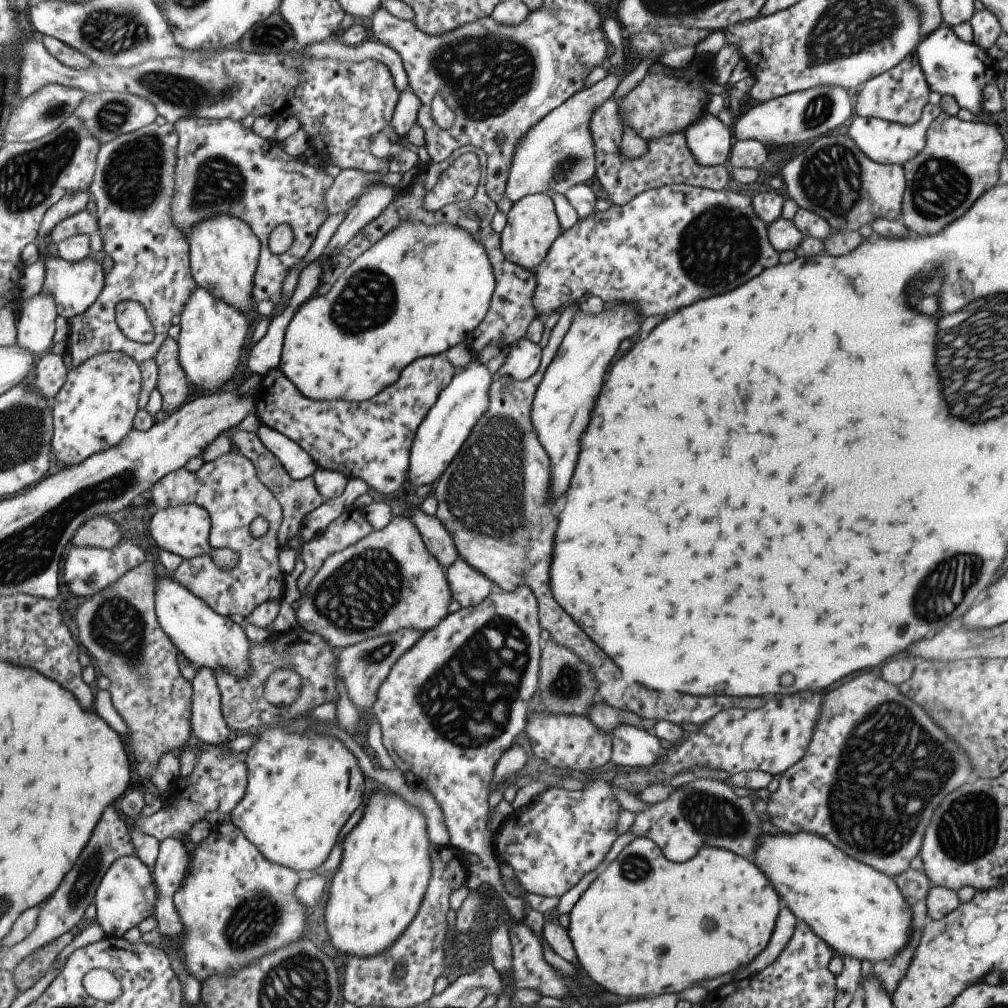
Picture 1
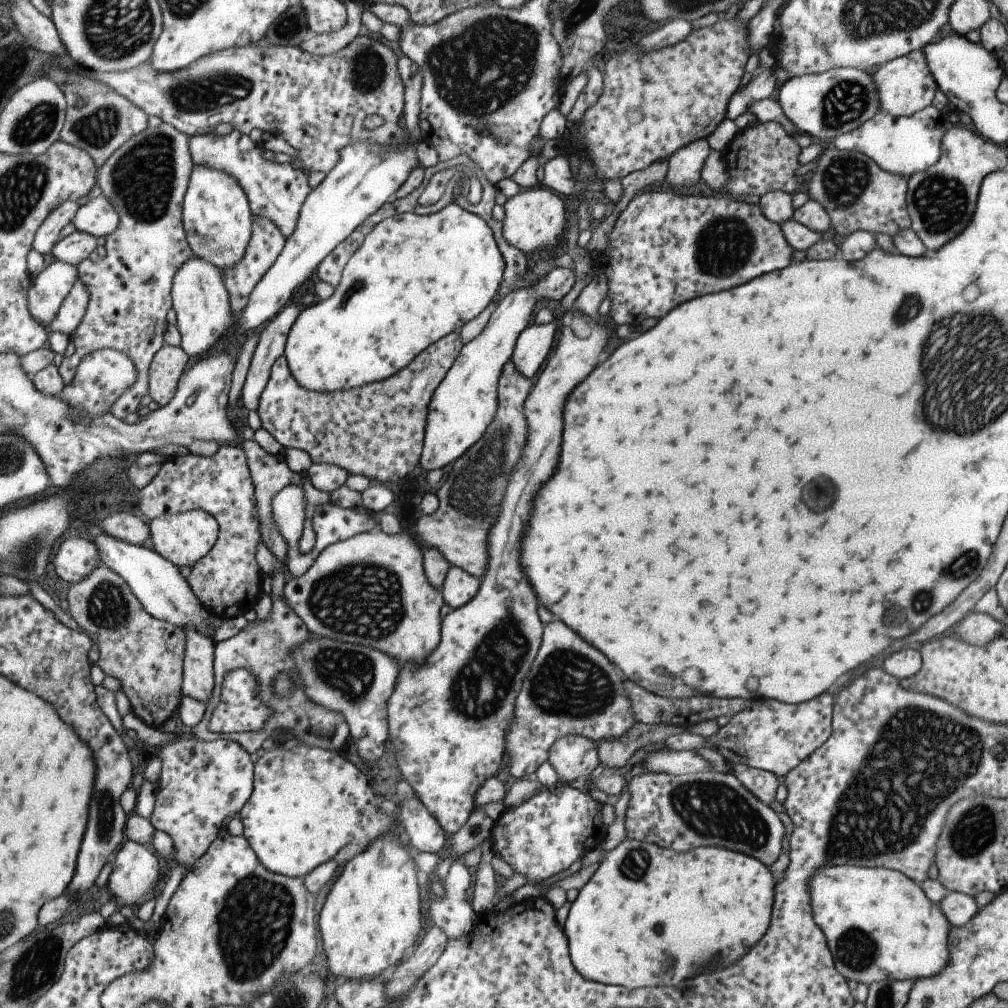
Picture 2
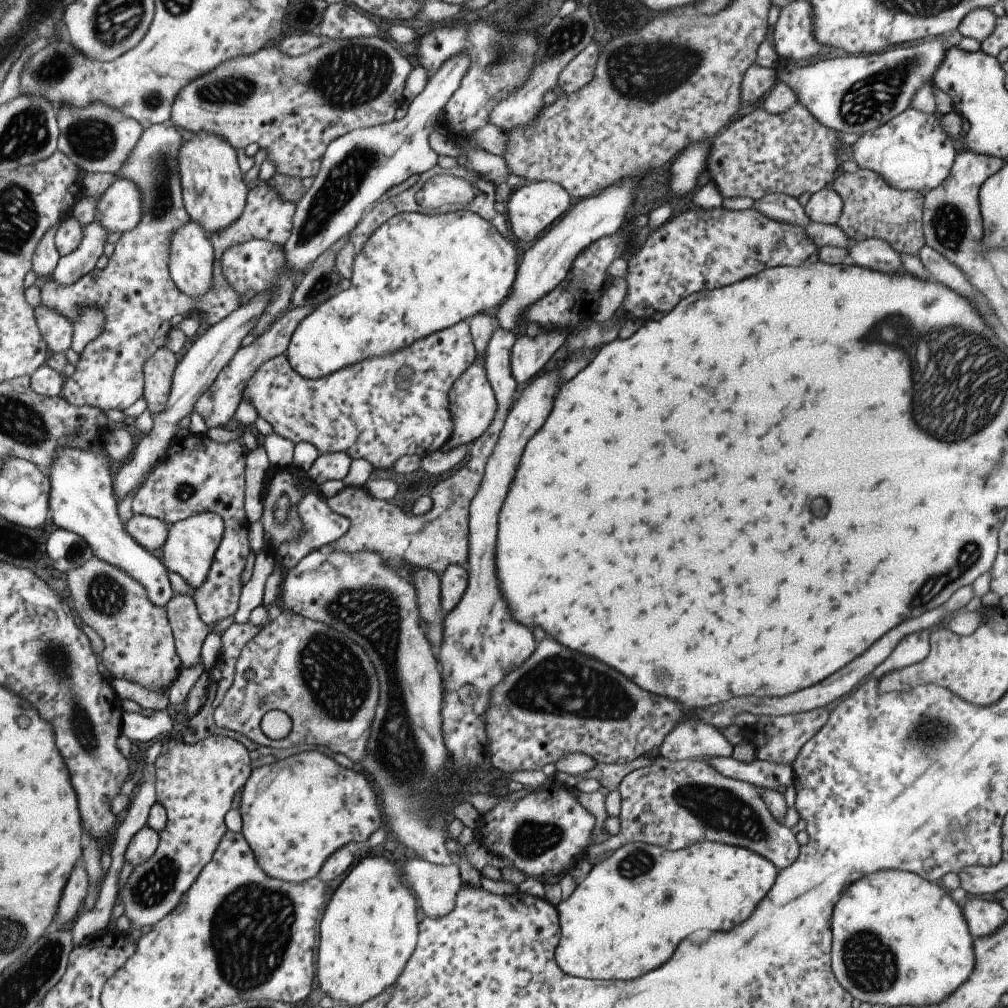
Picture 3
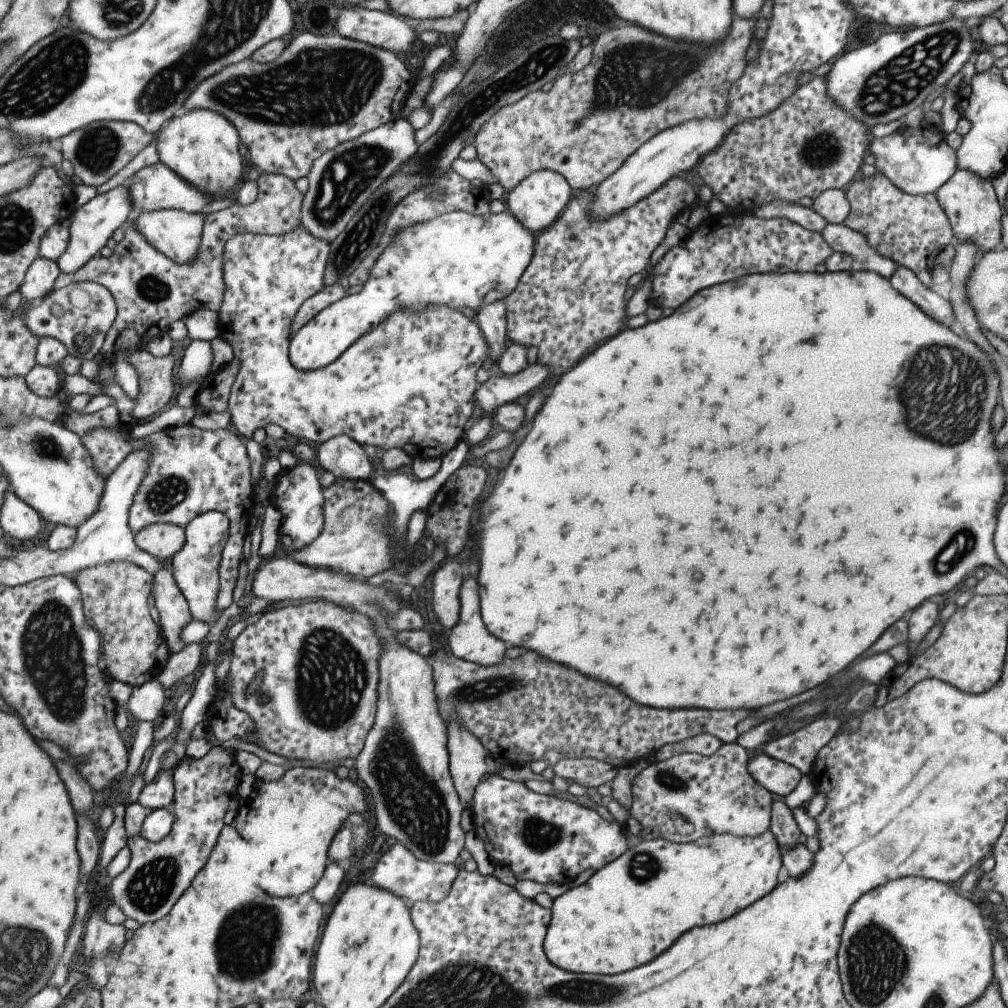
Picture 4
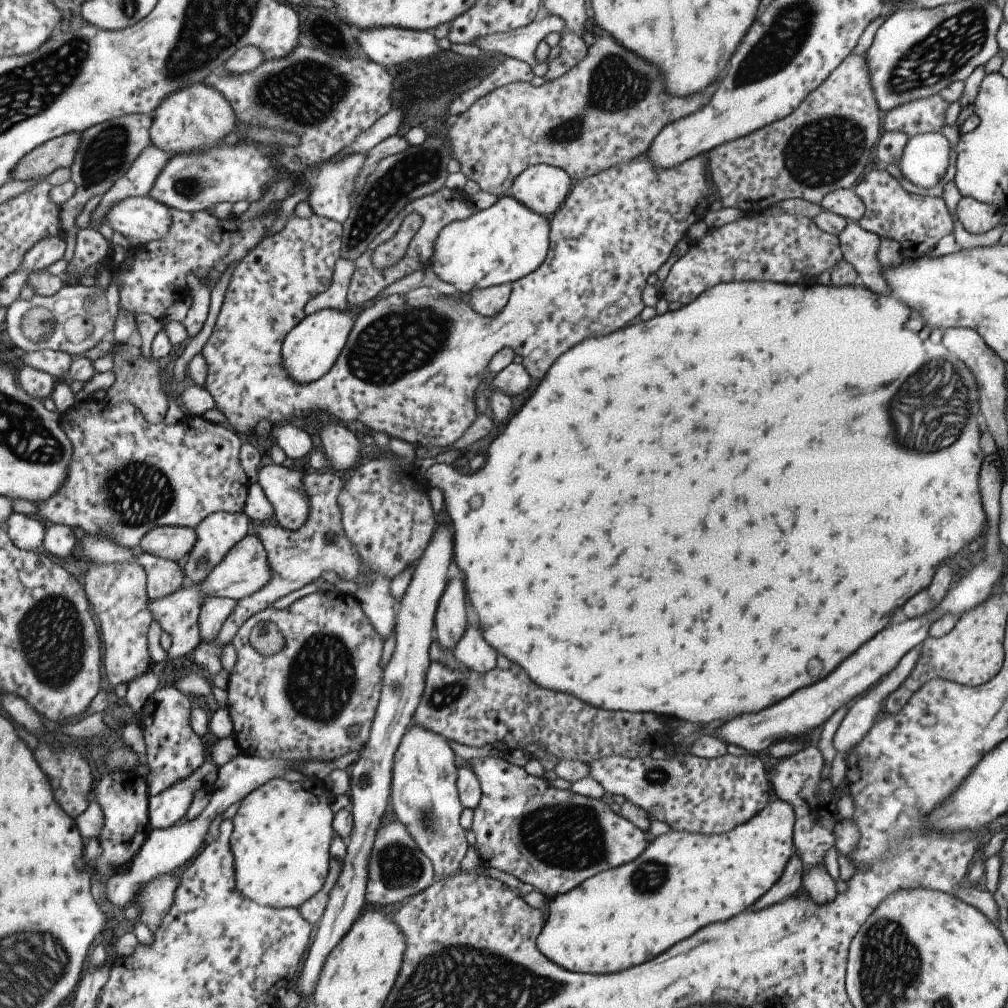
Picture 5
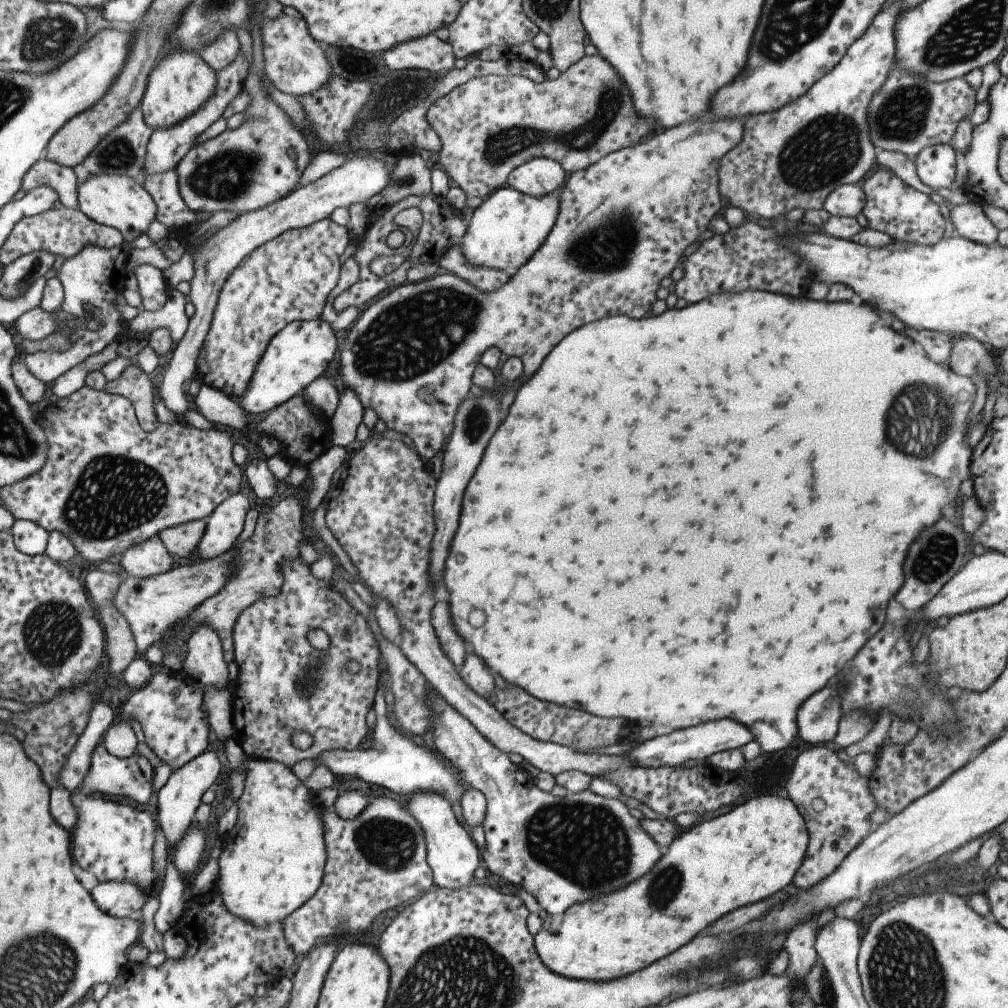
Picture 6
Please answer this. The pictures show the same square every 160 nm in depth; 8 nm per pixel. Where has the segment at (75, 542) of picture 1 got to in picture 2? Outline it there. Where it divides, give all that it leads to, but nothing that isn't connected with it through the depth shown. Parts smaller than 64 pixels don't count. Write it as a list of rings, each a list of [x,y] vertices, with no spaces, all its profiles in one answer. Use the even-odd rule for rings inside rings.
[[[127,512],[107,515],[100,522],[100,528],[108,535],[132,545],[150,545],[151,543],[150,523],[145,523],[141,518]]]

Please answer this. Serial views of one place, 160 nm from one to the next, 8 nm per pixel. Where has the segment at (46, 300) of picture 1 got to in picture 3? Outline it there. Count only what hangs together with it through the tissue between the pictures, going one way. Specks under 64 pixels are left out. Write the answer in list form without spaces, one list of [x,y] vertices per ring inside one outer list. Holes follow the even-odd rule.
[[[98,220],[86,226],[81,246],[74,253],[60,258],[52,280],[60,285],[71,286],[91,273],[105,250],[108,232]]]

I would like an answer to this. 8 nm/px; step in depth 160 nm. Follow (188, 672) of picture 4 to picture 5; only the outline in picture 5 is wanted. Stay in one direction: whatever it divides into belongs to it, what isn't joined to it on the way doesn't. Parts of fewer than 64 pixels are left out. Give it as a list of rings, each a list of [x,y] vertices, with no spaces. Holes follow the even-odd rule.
[[[328,469],[305,474],[303,486],[306,487],[306,495],[310,502],[310,516],[296,531],[288,531],[277,522],[261,524],[257,536],[265,547],[267,562],[270,563],[272,570],[271,580],[252,595],[241,599],[231,616],[223,622],[223,628],[219,630],[219,634],[213,640],[202,640],[197,644],[197,648],[189,653],[187,663],[202,664],[210,674],[216,674],[222,669],[219,660],[220,648],[229,642],[232,644],[239,629],[249,620],[250,616],[271,607],[271,604],[281,596],[285,596],[309,582],[321,581],[321,574],[325,574],[329,570],[345,580],[366,579],[356,548],[342,529],[341,511],[337,501],[340,490],[344,486],[343,477],[343,473]]]

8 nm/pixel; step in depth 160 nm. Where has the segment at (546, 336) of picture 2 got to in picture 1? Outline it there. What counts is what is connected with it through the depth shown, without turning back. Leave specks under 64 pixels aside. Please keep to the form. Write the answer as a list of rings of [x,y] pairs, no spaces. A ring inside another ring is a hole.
[[[525,338],[515,341],[509,346],[504,363],[491,375],[489,384],[496,382],[503,375],[516,381],[529,378],[539,364],[541,349]]]

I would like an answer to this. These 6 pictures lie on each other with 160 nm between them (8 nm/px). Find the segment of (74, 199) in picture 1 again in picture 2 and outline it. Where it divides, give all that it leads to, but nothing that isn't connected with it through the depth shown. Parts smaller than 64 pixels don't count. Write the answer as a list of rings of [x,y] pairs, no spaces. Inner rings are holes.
[[[86,200],[65,201],[38,228],[38,233],[35,235],[35,248],[46,260],[49,260],[49,254],[53,254],[52,250],[61,237],[70,230],[74,218],[78,216],[81,202],[84,203]]]

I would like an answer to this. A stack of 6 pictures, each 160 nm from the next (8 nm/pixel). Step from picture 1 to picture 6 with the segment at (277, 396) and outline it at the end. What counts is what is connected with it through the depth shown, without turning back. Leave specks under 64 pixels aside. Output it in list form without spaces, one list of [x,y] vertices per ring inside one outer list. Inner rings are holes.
[[[705,120],[705,122],[689,122],[681,124],[673,130],[664,130],[651,136],[628,148],[623,148],[601,158],[598,162],[576,171],[567,176],[565,183],[559,186],[559,212],[557,218],[543,245],[531,254],[531,258],[519,266],[515,272],[509,273],[509,280],[490,292],[483,292],[469,284],[467,280],[459,278],[455,274],[439,274],[434,278],[424,279],[417,283],[404,283],[403,285],[393,288],[385,296],[377,298],[373,304],[365,308],[364,314],[358,318],[356,323],[351,326],[351,330],[345,340],[344,348],[339,350],[339,358],[335,360],[339,364],[337,374],[341,378],[343,389],[353,390],[357,394],[357,400],[361,402],[362,408],[371,408],[377,414],[378,421],[385,422],[385,427],[389,428],[403,436],[407,436],[413,443],[416,452],[423,460],[429,461],[447,441],[447,436],[453,430],[453,416],[459,408],[459,404],[469,395],[471,388],[471,376],[475,366],[480,363],[481,354],[491,348],[496,347],[504,356],[515,356],[519,358],[524,368],[523,378],[527,379],[535,370],[539,368],[543,358],[557,345],[557,342],[581,326],[607,316],[616,316],[621,314],[627,318],[641,318],[649,312],[652,304],[656,300],[655,292],[659,286],[665,284],[669,274],[677,266],[677,262],[683,259],[684,250],[692,244],[708,228],[710,220],[715,216],[720,216],[721,198],[718,192],[717,182],[717,164],[719,158],[728,152],[732,147],[739,144],[743,134],[744,120]],[[323,218],[304,228],[281,232],[279,236],[247,254],[247,258],[227,278],[219,294],[213,324],[197,361],[197,374],[203,383],[221,390],[229,397],[243,396],[247,386],[250,386],[255,366],[258,366],[259,358],[266,353],[271,338],[291,322],[319,319],[323,304],[337,283],[340,272],[339,256],[348,244],[348,236],[349,231],[345,227],[338,226],[329,218]]]

